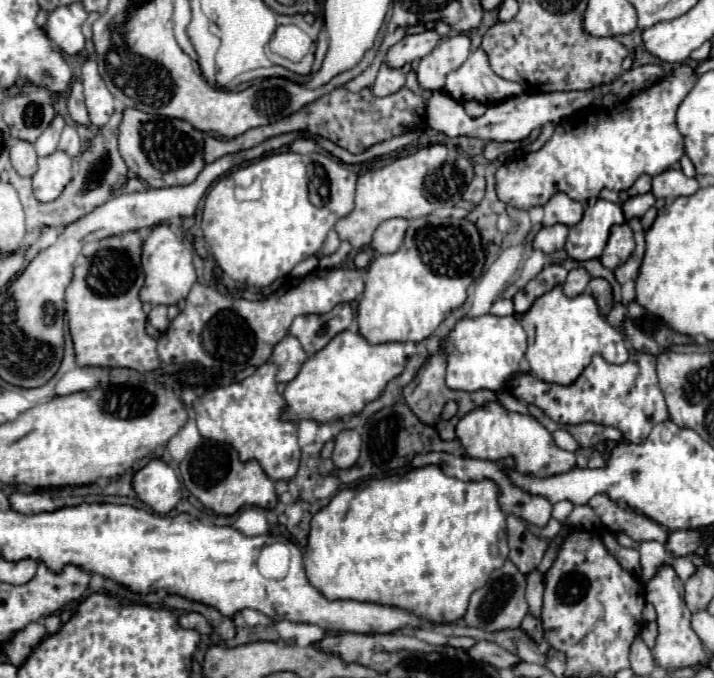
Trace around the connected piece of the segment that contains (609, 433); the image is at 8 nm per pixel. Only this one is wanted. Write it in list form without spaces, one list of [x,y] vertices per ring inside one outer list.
[[[580,423],[580,425],[564,425],[566,429],[582,447],[594,447],[602,441],[620,441],[622,433],[614,427],[596,425],[596,423]]]

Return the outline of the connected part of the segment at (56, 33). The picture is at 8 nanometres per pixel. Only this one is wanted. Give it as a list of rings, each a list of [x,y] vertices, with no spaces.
[[[72,3],[68,7],[58,7],[48,15],[46,35],[50,41],[58,45],[58,49],[66,55],[76,55],[84,49],[82,23],[86,21],[86,11],[80,3]]]

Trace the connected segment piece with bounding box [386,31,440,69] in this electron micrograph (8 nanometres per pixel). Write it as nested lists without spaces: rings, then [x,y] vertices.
[[[426,31],[420,35],[408,35],[400,43],[388,49],[386,53],[386,65],[390,69],[400,69],[400,65],[414,63],[422,57],[426,57],[440,41],[440,35],[434,31]]]

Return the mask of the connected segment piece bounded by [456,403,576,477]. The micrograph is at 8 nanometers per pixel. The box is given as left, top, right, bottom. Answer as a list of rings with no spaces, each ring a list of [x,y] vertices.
[[[486,403],[464,415],[456,425],[456,437],[470,457],[486,461],[512,457],[514,469],[520,469],[520,473],[532,473],[534,477],[554,477],[556,473],[568,473],[576,467],[576,455],[560,449],[544,425],[528,415],[510,413],[498,403]]]

